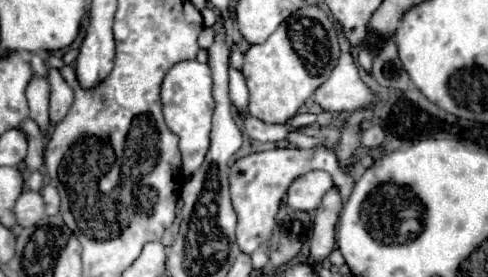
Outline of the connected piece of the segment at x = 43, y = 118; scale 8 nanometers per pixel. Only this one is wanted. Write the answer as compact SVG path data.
M33 76L29 86L27 86L27 102L29 102L29 110L31 110L31 118L41 126L43 132L47 132L49 128L49 92L51 86L47 82L47 78L41 76Z

